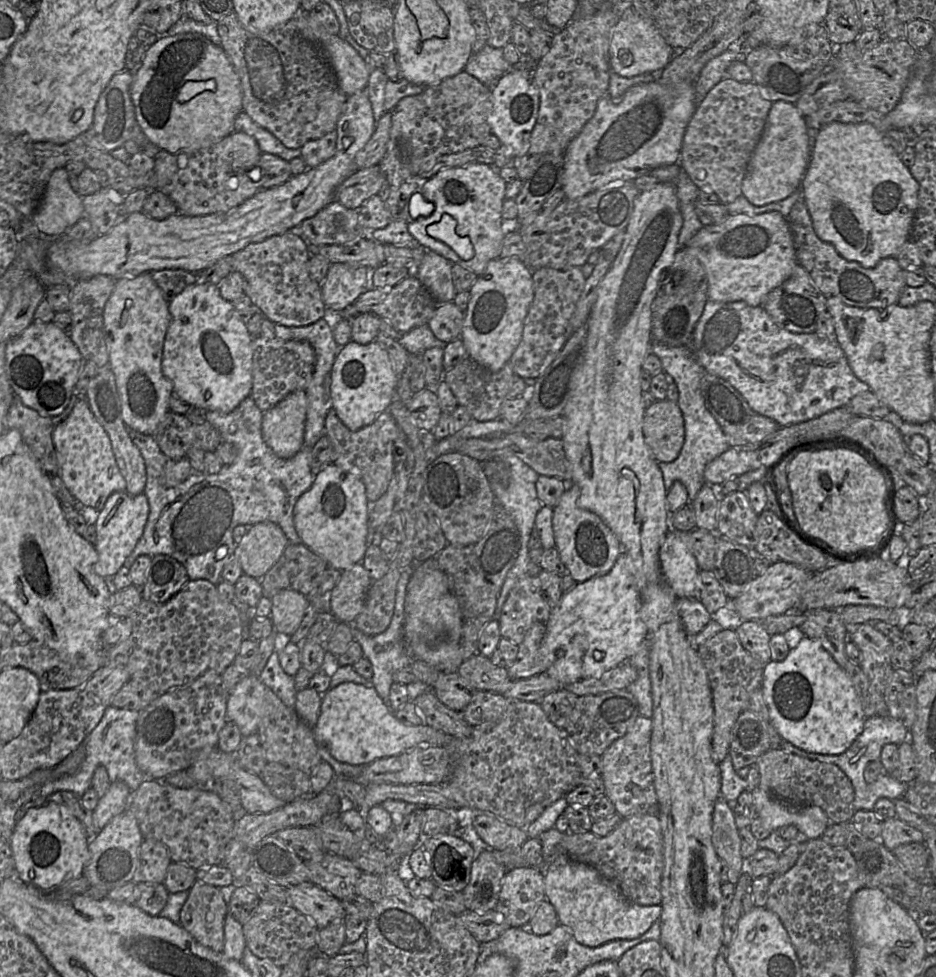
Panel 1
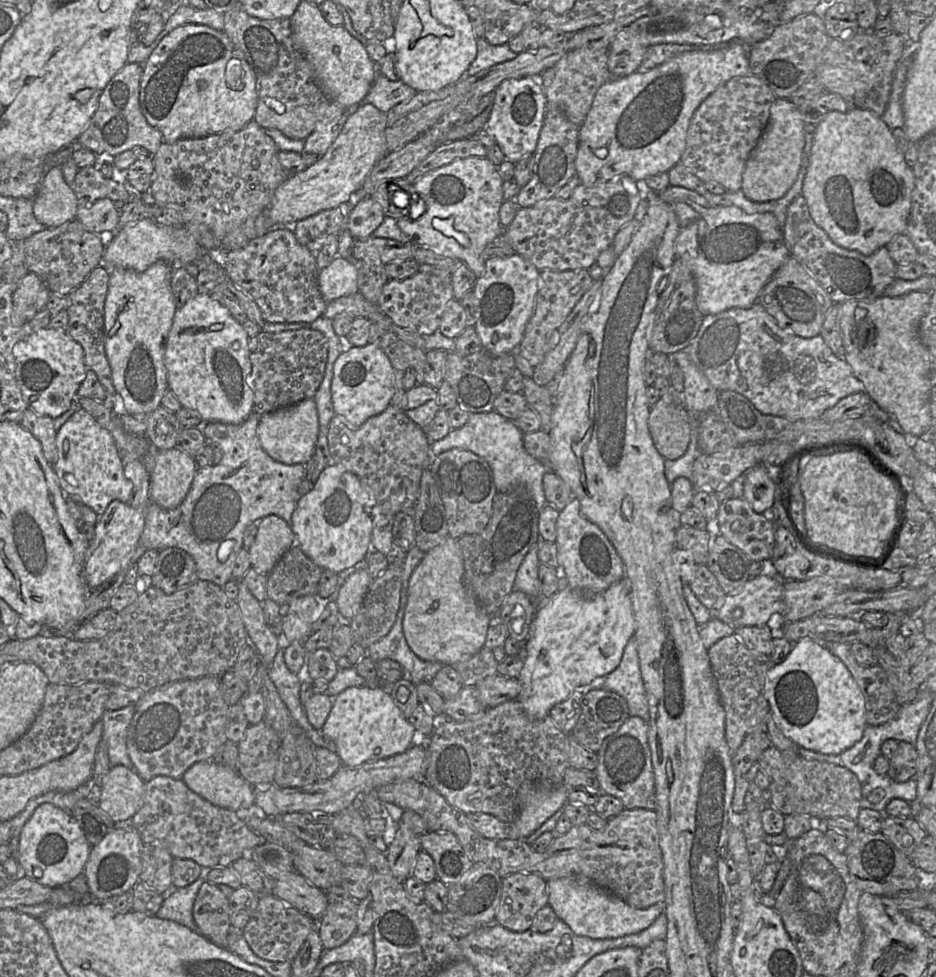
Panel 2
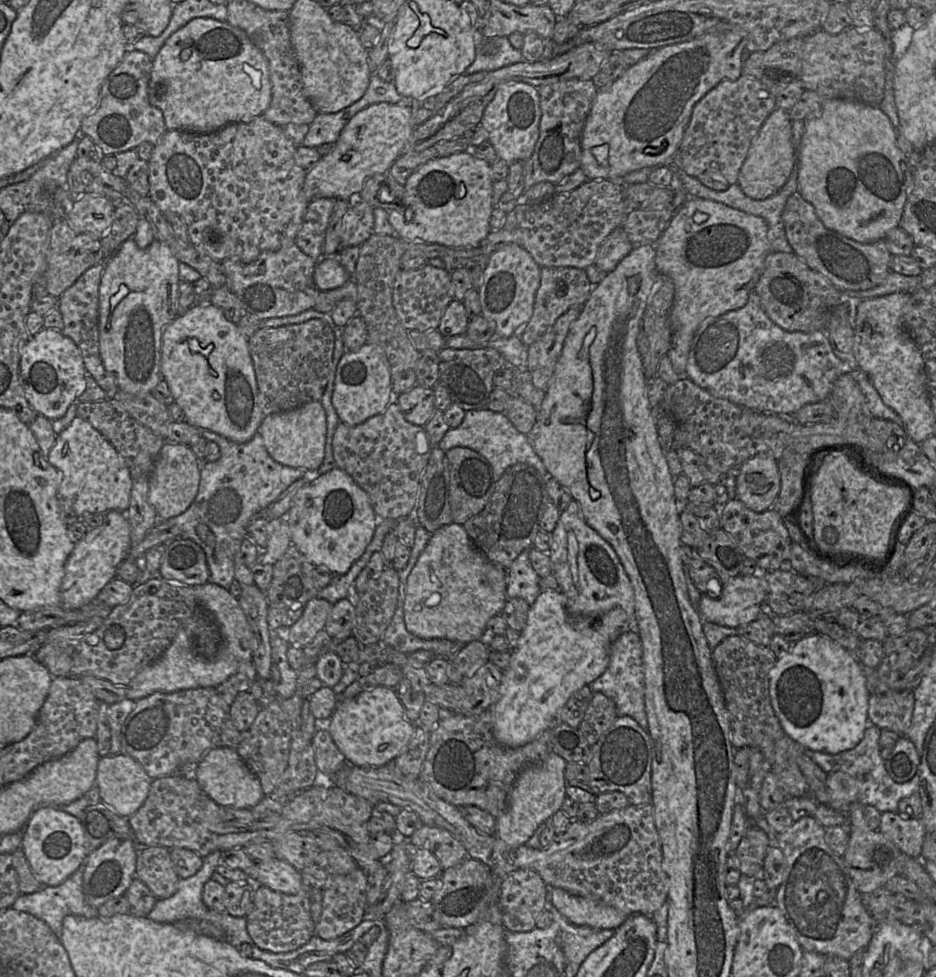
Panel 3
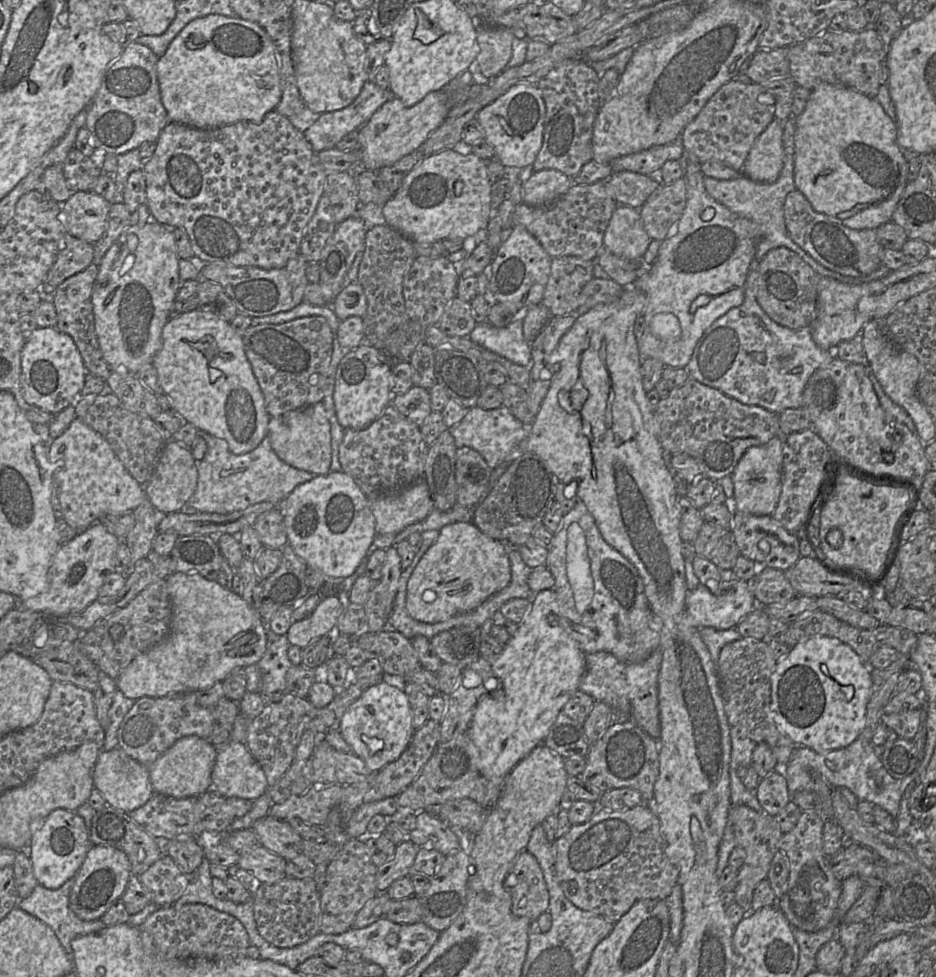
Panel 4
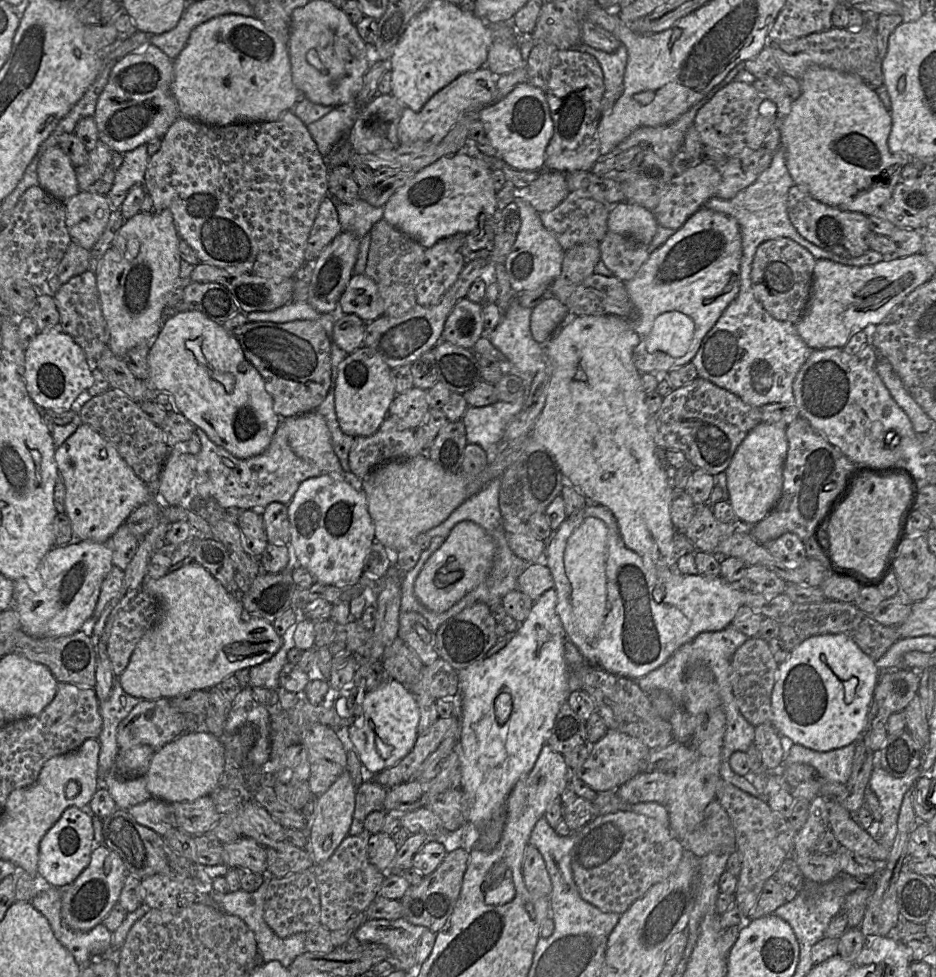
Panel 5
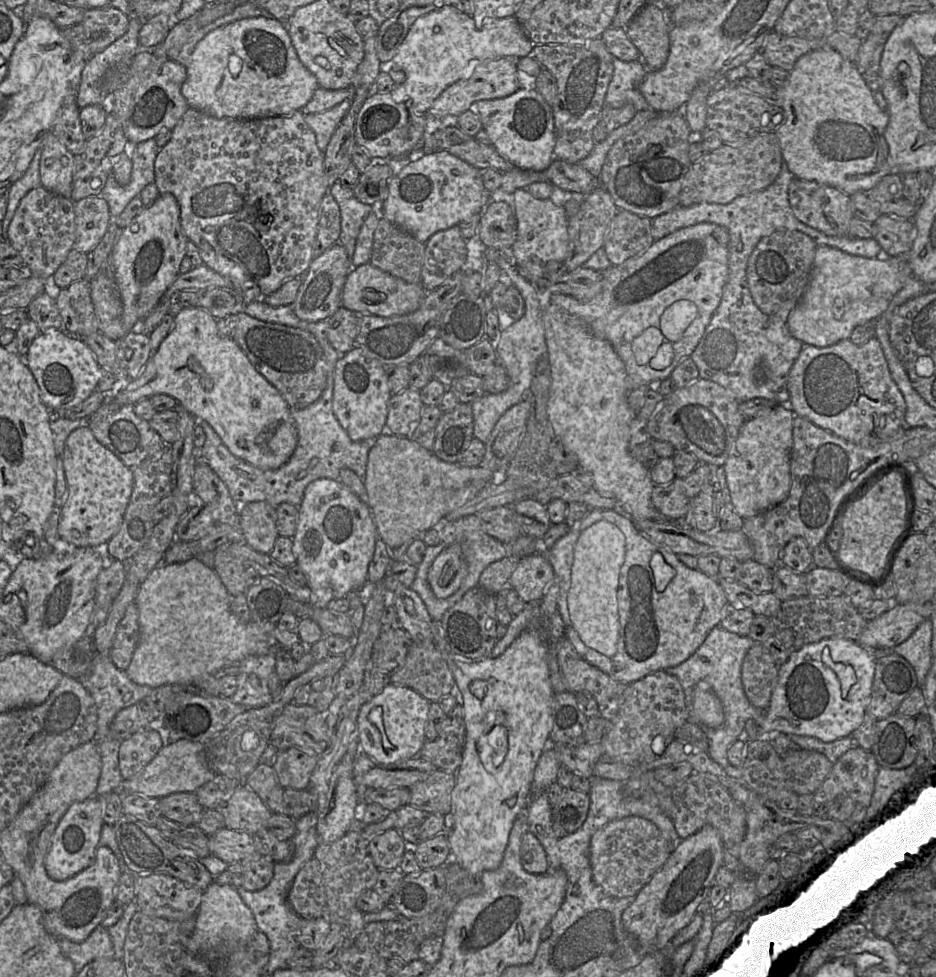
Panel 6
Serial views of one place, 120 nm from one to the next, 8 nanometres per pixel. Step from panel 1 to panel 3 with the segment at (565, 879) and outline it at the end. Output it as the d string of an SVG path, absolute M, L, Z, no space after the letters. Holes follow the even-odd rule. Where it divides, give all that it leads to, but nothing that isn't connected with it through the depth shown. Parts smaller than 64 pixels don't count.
M560 888L548 889L548 901L565 918L577 926L595 929L618 928L628 915L601 902L576 896Z

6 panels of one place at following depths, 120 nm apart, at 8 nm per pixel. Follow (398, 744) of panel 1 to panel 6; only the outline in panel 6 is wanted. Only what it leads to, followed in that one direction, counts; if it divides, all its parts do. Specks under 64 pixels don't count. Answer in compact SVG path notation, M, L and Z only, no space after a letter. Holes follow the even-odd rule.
M390 682L360 708L353 740L359 742L361 752L379 764L417 757L426 741L429 706L430 702L417 691Z

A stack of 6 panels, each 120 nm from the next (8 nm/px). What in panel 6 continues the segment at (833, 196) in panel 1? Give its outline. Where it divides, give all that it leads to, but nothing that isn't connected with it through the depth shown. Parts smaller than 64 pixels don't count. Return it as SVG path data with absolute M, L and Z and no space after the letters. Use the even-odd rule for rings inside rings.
M821 49L811 51L801 56L795 63L793 69L789 72L789 77L785 84L776 87L776 104L783 110L783 123L775 130L775 135L779 142L783 162L794 178L805 181L815 181L822 185L832 186L839 189L847 195L855 192L868 192L873 188L882 177L892 172L891 158L888 145L884 139L884 131L889 121L887 111L882 111L873 98L873 92L868 88L855 63L844 59L837 51L833 49Z

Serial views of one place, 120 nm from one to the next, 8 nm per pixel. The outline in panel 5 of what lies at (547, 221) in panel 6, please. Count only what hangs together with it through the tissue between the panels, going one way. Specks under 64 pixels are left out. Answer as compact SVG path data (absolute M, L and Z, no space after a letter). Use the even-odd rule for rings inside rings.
M515 197L520 216L520 228L504 267L513 291L518 294L535 290L542 285L551 285L559 276L565 251L556 238L544 227L540 213L527 201Z

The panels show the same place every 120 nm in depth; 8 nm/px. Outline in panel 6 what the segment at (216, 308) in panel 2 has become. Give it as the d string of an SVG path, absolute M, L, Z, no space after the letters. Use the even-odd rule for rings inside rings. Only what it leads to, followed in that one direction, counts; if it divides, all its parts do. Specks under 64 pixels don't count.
M185 307L183 308L175 317L174 324L167 335L167 337L162 341L160 346L153 355L147 361L143 371L138 378L128 382L127 385L123 385L122 388L116 393L114 401L119 405L123 404L133 404L135 405L138 401L143 398L150 398L156 394L166 394L173 397L178 404L182 405L189 413L191 413L196 419L205 420L210 424L213 430L221 438L224 445L228 450L237 458L240 458L249 464L258 467L262 470L278 469L283 464L285 464L289 458L292 456L293 452L298 443L298 430L295 425L295 421L291 416L291 408L287 402L283 399L278 390L271 385L251 364L243 350L232 338L226 338L218 333L217 328L218 320L215 319L206 310L195 307Z

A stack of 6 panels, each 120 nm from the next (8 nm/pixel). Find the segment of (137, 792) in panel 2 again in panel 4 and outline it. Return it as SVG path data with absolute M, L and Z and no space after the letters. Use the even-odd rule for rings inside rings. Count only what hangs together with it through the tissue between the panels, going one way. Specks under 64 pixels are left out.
M120 747L110 751L100 751L93 768L93 785L106 800L106 805L124 812L131 812L143 806L154 793L149 766L141 765Z

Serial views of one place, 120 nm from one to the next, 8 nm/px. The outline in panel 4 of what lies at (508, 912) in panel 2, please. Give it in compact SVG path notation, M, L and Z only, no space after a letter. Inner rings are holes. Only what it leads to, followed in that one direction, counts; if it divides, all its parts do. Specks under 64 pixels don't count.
M525 850L516 858L511 873L517 876L516 886L507 887L511 895L511 911L515 916L527 917L535 923L548 910L549 904L549 892L541 867Z

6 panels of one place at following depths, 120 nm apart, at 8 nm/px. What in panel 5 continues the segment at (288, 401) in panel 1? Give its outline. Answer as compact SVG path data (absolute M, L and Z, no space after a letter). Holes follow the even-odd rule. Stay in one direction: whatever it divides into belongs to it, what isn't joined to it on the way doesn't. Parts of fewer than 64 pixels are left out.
M317 411L291 416L282 422L286 427L288 444L297 456L317 465L323 474L346 480L333 451L326 421Z

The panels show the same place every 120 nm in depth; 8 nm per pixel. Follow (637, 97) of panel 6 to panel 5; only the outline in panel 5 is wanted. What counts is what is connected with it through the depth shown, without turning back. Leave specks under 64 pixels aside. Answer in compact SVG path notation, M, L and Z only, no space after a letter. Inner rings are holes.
M583 43L573 48L596 58L603 71L605 90L622 94L624 89L624 73L628 60L628 52L625 45L622 44L612 53L595 49Z

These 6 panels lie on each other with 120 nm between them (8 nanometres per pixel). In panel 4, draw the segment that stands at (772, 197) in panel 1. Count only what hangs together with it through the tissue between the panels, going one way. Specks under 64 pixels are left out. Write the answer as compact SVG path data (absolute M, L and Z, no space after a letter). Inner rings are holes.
M773 119L754 141L741 170L759 183L773 183L783 167L783 122Z

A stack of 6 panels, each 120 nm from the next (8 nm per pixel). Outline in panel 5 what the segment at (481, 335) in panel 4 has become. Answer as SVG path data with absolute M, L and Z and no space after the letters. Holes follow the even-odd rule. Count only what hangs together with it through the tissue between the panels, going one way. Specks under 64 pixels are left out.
M516 299L510 302L506 311L500 312L500 321L496 328L486 334L486 329L482 337L487 339L500 350L507 361L516 369L519 377L525 383L525 391L528 392L533 378L545 365L546 353L543 344L536 342L530 330L530 317L532 309L521 306Z

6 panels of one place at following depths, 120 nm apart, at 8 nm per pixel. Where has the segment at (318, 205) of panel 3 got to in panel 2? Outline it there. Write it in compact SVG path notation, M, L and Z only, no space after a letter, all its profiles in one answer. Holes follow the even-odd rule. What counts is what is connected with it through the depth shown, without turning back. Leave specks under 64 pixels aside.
M340 207L323 210L297 221L292 226L297 241L316 254L330 235L340 236L347 230L347 216Z

